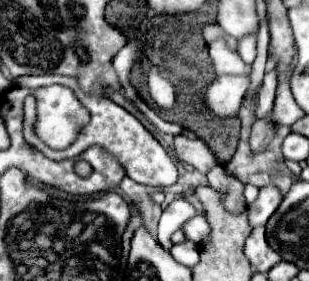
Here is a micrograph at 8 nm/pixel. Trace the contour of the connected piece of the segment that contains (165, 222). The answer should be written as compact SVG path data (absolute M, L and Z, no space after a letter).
M178 197L174 199L162 213L160 217L160 225L158 225L158 241L164 249L170 249L172 247L172 233L178 231L190 217L194 217L196 211L194 207L184 199L184 197Z

